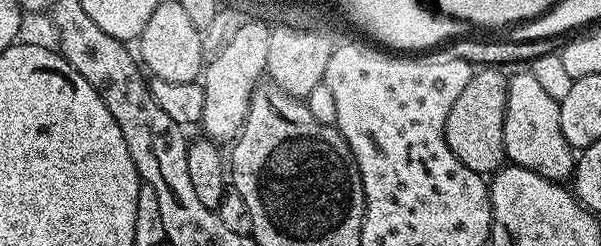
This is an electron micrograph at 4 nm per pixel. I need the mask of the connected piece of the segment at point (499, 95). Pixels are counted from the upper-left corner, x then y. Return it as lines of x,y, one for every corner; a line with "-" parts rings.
484,67
473,72
470,83
462,90
462,95
454,99
454,107
450,107
450,115
446,115
446,143
454,155
458,155
458,163
466,163
470,171
481,175
491,175
505,164
504,156
504,120
506,119
506,99
508,98
508,77
499,68

